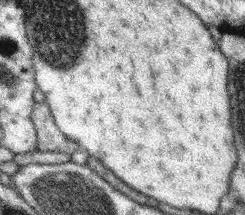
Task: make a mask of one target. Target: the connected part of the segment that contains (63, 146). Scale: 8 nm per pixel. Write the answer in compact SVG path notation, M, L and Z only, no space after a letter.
M45 102L36 103L32 110L32 121L36 121L36 150L72 155L80 149L76 141L68 139L60 130L51 108Z

